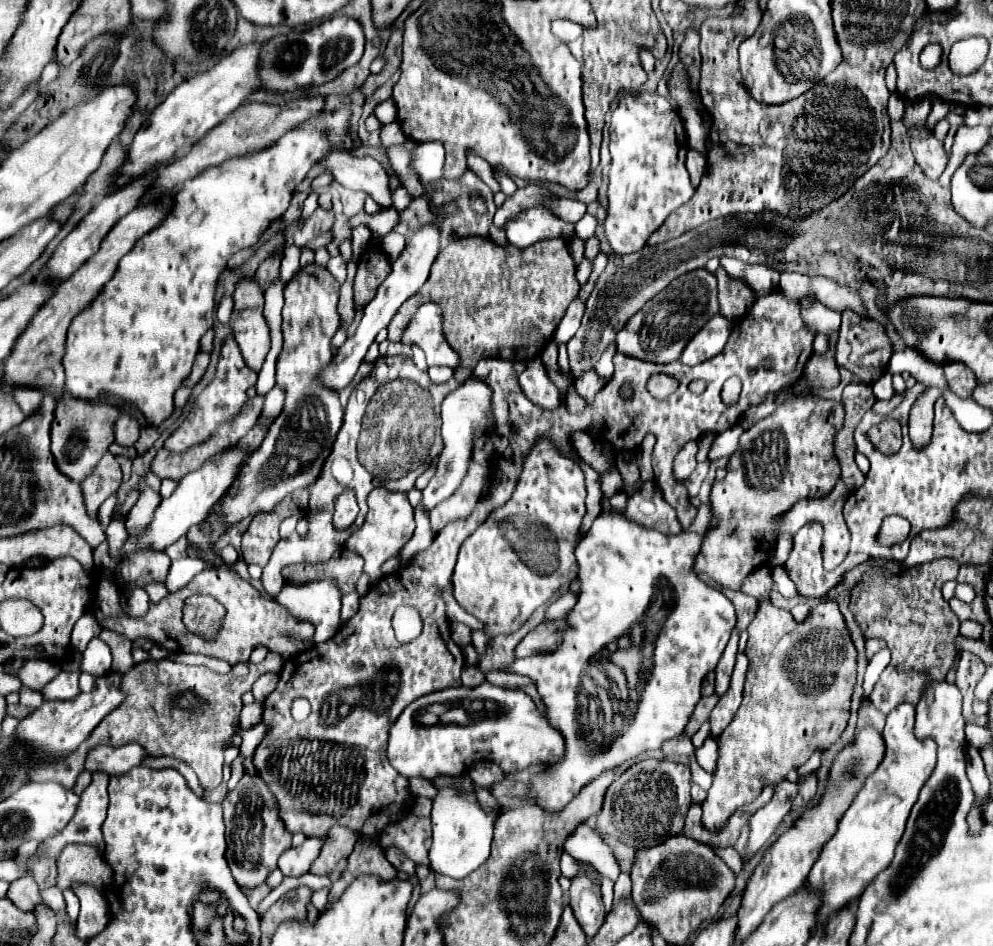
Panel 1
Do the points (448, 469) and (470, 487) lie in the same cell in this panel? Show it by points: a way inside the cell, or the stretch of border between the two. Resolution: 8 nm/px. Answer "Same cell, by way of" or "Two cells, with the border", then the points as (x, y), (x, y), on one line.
Two cells, with the border (427, 512), (432, 511), (436, 505), (448, 499), (456, 491), (460, 483), (462, 483), (464, 475), (467, 473), (470, 461), (473, 460)

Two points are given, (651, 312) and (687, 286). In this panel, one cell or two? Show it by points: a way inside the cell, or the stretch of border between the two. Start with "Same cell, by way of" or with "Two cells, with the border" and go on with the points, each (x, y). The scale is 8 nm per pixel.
Same cell, by way of (674, 307)

